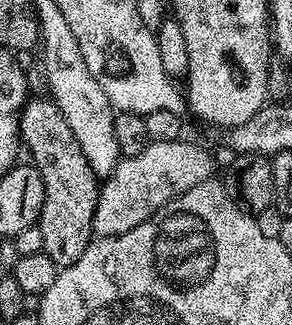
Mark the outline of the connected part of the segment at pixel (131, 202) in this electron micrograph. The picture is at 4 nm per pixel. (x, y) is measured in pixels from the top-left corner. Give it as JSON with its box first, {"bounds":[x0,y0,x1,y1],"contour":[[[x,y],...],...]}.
{"bounds":[92,137,217,238],"contour":[[[181,137],[174,141],[149,142],[142,153],[129,159],[121,158],[111,175],[103,180],[98,205],[94,209],[92,230],[99,238],[118,236],[142,225],[142,221],[149,219],[170,200],[217,174],[211,153],[186,140]]]}

